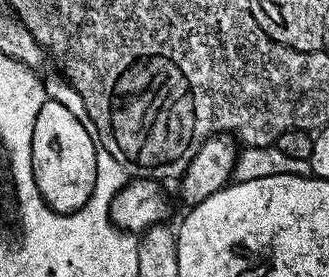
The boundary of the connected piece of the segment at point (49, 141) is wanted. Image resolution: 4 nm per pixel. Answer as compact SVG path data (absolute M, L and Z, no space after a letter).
M54 97L47 98L40 113L36 113L32 129L32 173L36 189L40 189L40 197L50 208L65 215L79 211L92 197L96 185L99 148L91 128L75 111Z

